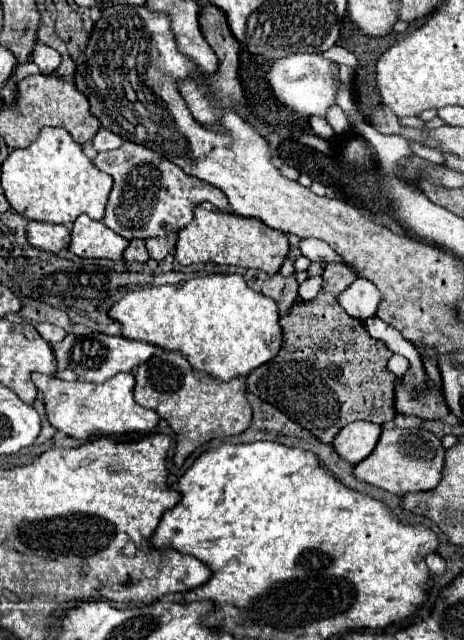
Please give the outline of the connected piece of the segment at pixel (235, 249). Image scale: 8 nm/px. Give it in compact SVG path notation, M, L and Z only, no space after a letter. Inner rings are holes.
M200 203L194 207L194 219L184 229L178 231L178 243L174 253L180 265L214 261L220 265L262 269L268 275L280 271L280 265L286 259L286 255L288 255L286 233L270 229L258 219L238 217L234 213L218 211L218 207L214 207L212 203Z

